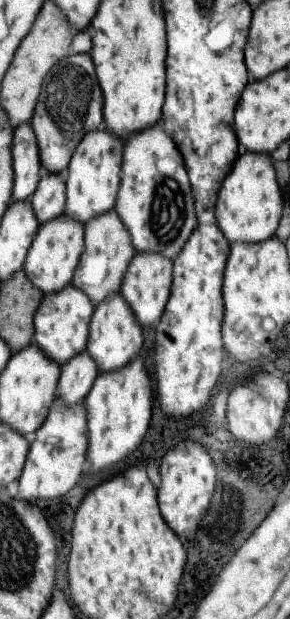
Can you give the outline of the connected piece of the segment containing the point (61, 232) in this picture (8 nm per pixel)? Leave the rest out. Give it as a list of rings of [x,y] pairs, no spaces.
[[[64,213],[40,224],[33,235],[30,247],[27,249],[22,270],[29,282],[49,294],[60,291],[71,283],[75,267],[83,248],[83,223],[65,216]]]

